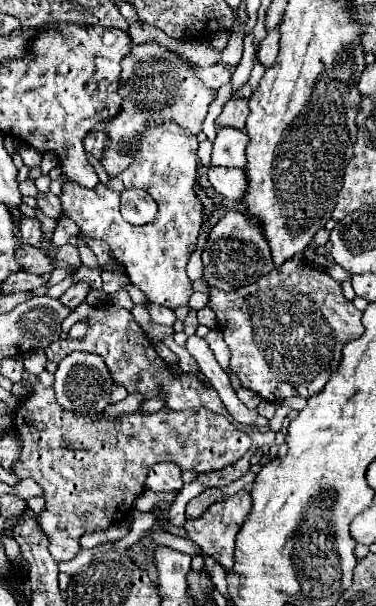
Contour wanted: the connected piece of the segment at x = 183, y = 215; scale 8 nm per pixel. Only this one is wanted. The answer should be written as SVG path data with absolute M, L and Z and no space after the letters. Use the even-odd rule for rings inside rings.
M166 122L166 124L146 130L146 134L142 136L142 142L140 142L140 150L136 152L136 158L128 170L124 170L122 174L118 174L114 178L108 178L108 182L104 182L104 184L100 182L92 190L86 190L86 188L78 186L76 182L66 182L62 186L62 194L60 194L62 212L78 224L82 234L106 242L110 246L112 258L126 270L130 282L136 288L140 288L152 304L166 306L166 308L188 306L188 300L192 296L192 282L186 276L186 264L188 264L190 254L196 248L196 238L198 238L198 230L202 224L200 200L196 198L196 194L192 190L192 186L196 182L196 164L198 164L196 150L198 150L198 140L190 130L176 126L176 122ZM128 188L142 188L156 200L158 214L156 214L154 222L144 224L144 226L132 226L122 218L120 194Z

